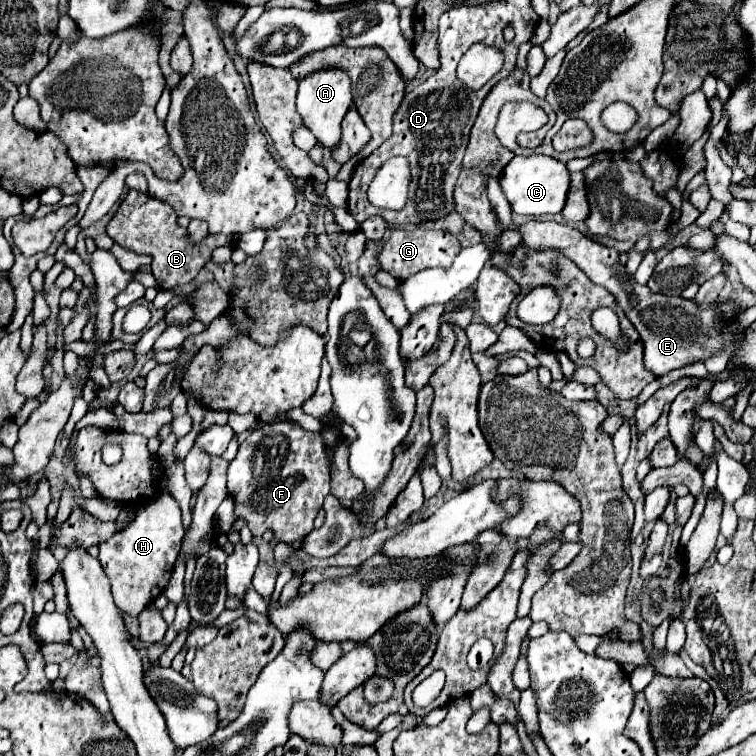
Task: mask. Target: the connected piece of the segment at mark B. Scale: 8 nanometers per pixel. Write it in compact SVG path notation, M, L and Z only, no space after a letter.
M133 189L127 193L123 203L119 205L113 219L107 223L105 233L117 245L121 245L133 253L151 255L153 257L151 271L161 289L177 289L179 285L189 283L199 273L199 269L211 259L211 251L215 247L233 245L233 237L213 237L213 235L207 235L201 243L191 243L189 231L185 227L177 225L177 215L167 203L163 203L147 193L137 193Z

